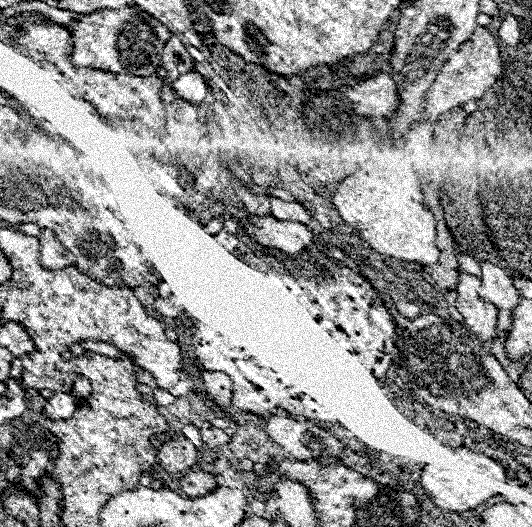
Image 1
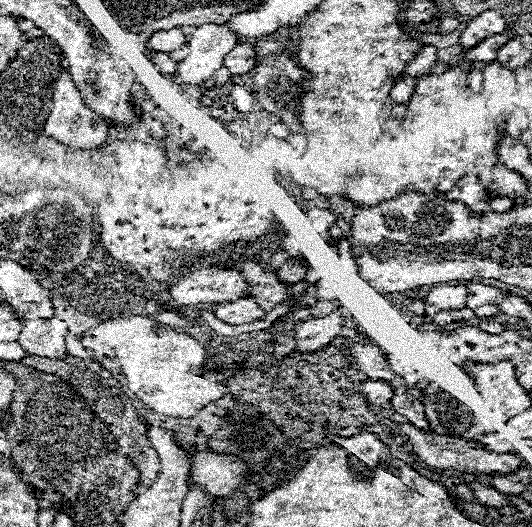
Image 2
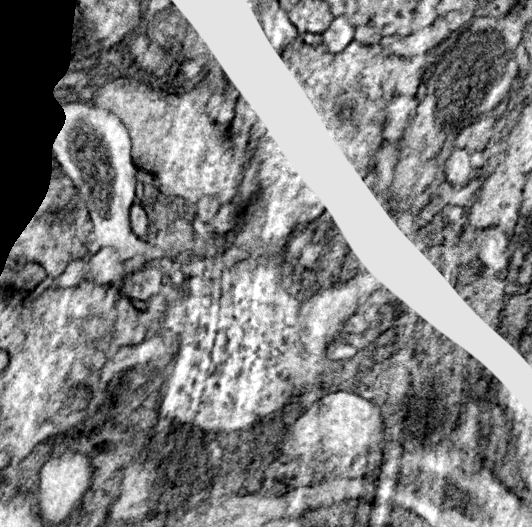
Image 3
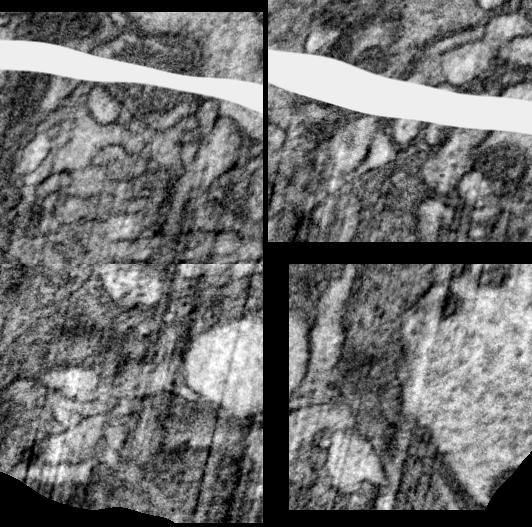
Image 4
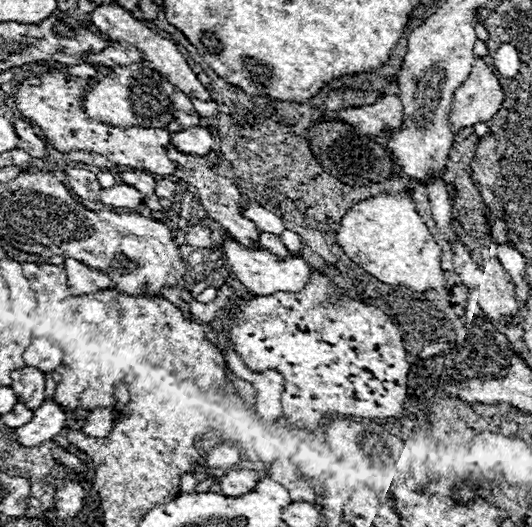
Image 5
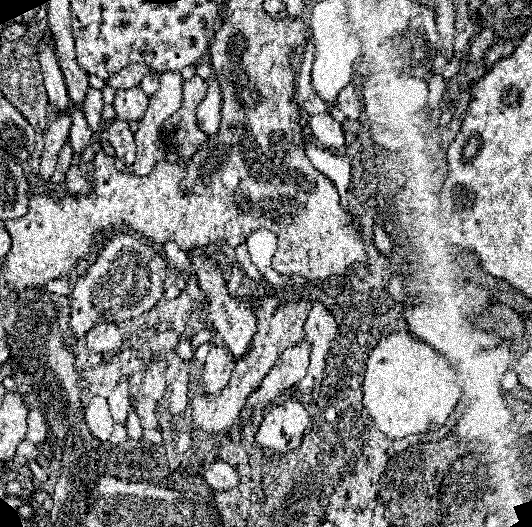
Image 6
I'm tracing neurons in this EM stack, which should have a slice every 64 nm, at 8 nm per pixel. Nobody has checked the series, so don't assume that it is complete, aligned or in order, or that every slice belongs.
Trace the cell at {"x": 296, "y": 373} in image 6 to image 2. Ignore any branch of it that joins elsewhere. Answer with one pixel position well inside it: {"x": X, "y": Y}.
{"x": 226, "y": 285}

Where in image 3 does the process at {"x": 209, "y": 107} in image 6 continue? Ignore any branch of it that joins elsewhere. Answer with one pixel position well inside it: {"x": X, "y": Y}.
{"x": 400, "y": 110}

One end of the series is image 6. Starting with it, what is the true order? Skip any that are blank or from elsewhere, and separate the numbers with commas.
6, 4, 2, 1, 5, 3

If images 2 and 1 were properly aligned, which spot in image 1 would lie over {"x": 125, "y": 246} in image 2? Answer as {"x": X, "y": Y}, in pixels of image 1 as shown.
{"x": 375, "y": 318}

